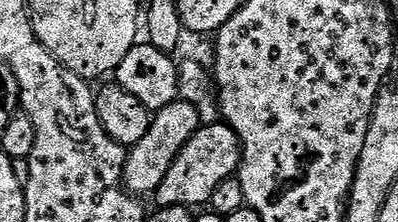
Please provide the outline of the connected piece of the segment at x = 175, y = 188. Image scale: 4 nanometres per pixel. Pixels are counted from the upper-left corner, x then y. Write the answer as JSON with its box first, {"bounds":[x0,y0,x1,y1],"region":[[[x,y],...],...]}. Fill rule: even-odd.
{"bounds":[156,123,242,206],"region":[[[217,123],[218,125],[203,124],[184,143],[180,155],[176,155],[176,163],[168,167],[168,175],[164,175],[164,183],[160,183],[156,200],[159,206],[194,205],[205,206],[209,202],[212,191],[224,183],[224,179],[235,176],[238,164],[242,162],[242,141],[236,135],[231,125]]]}

